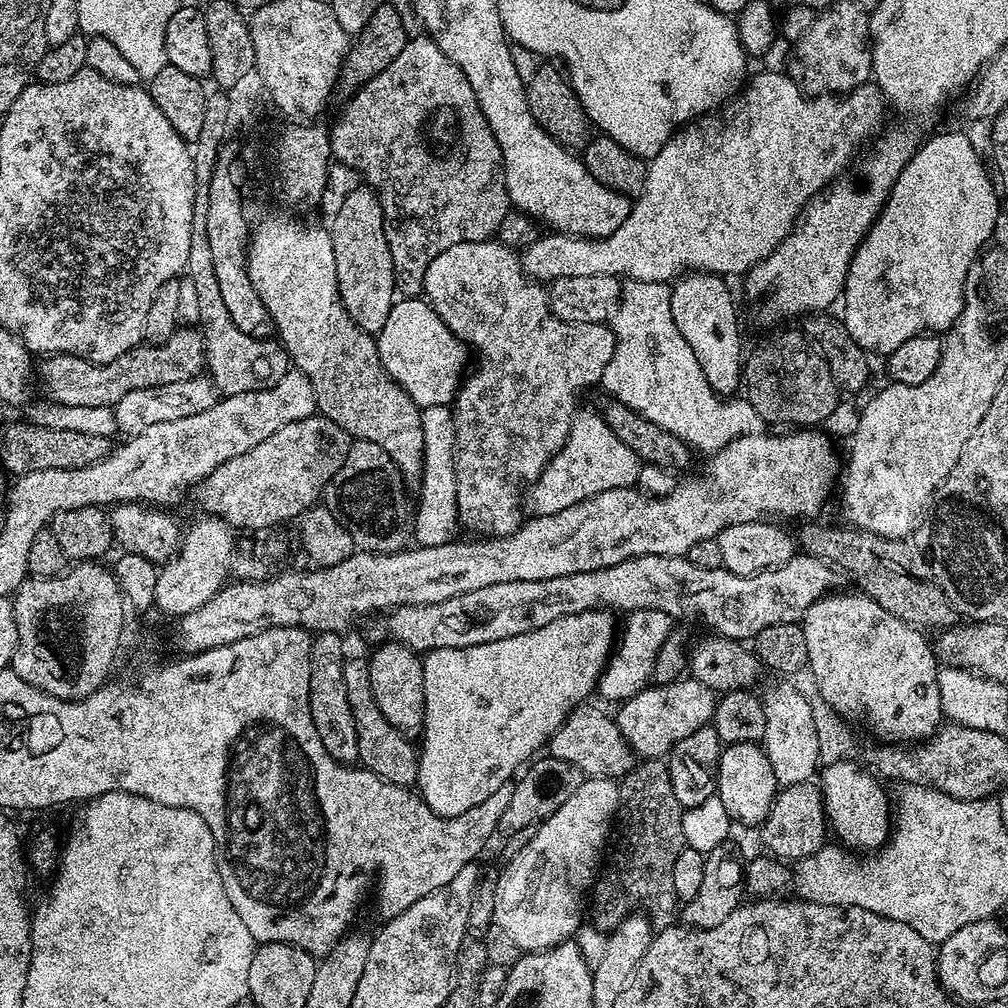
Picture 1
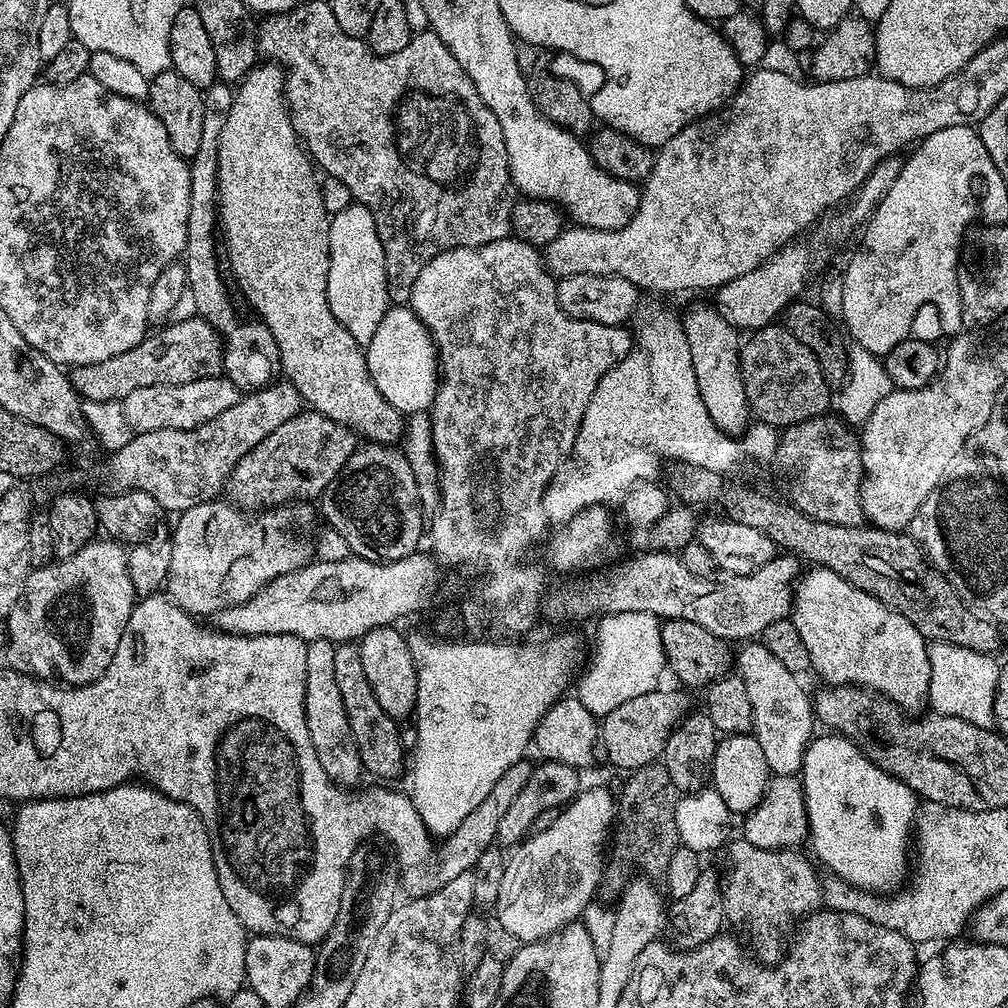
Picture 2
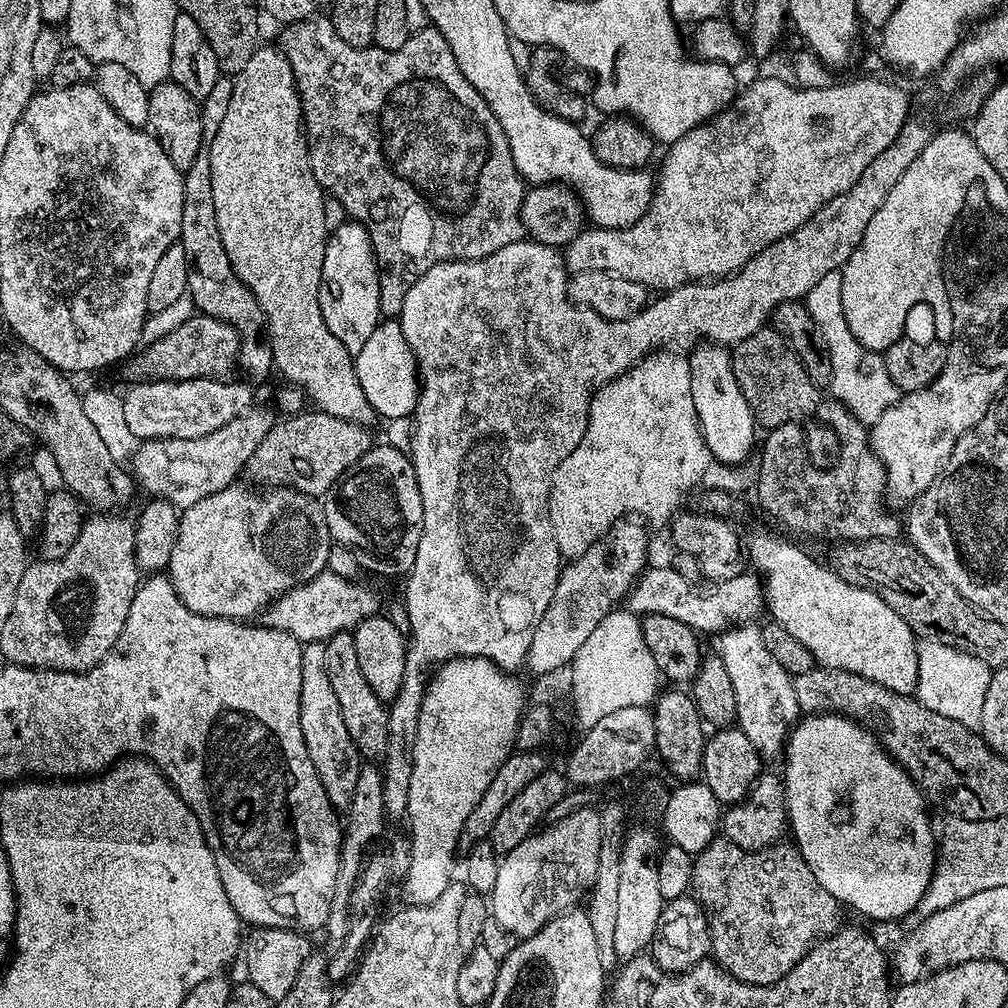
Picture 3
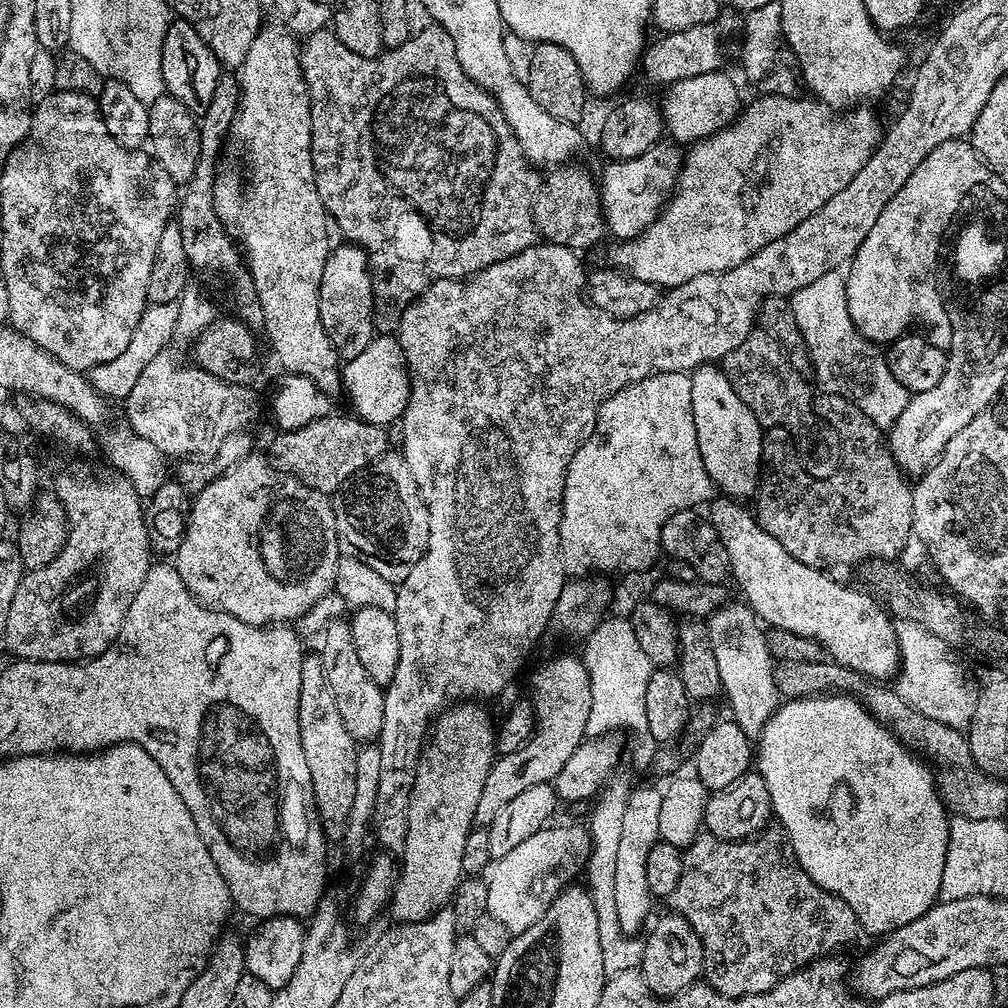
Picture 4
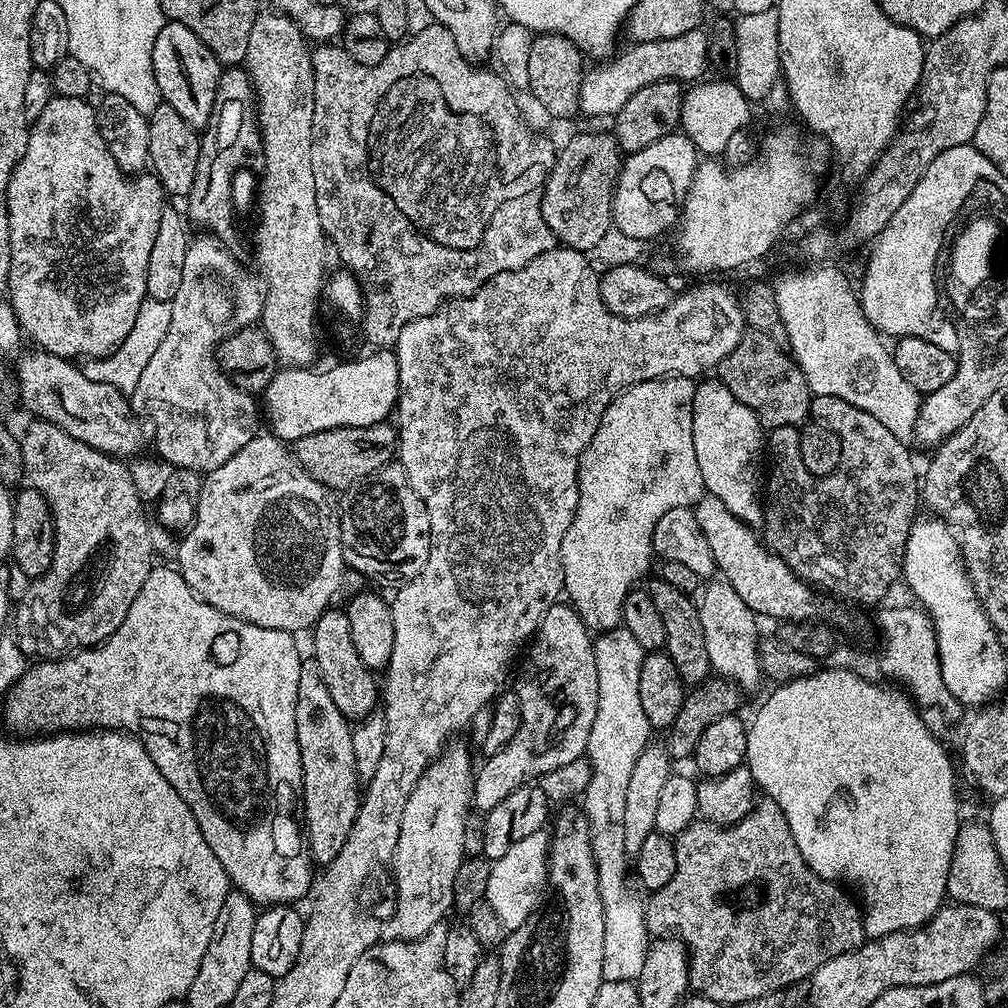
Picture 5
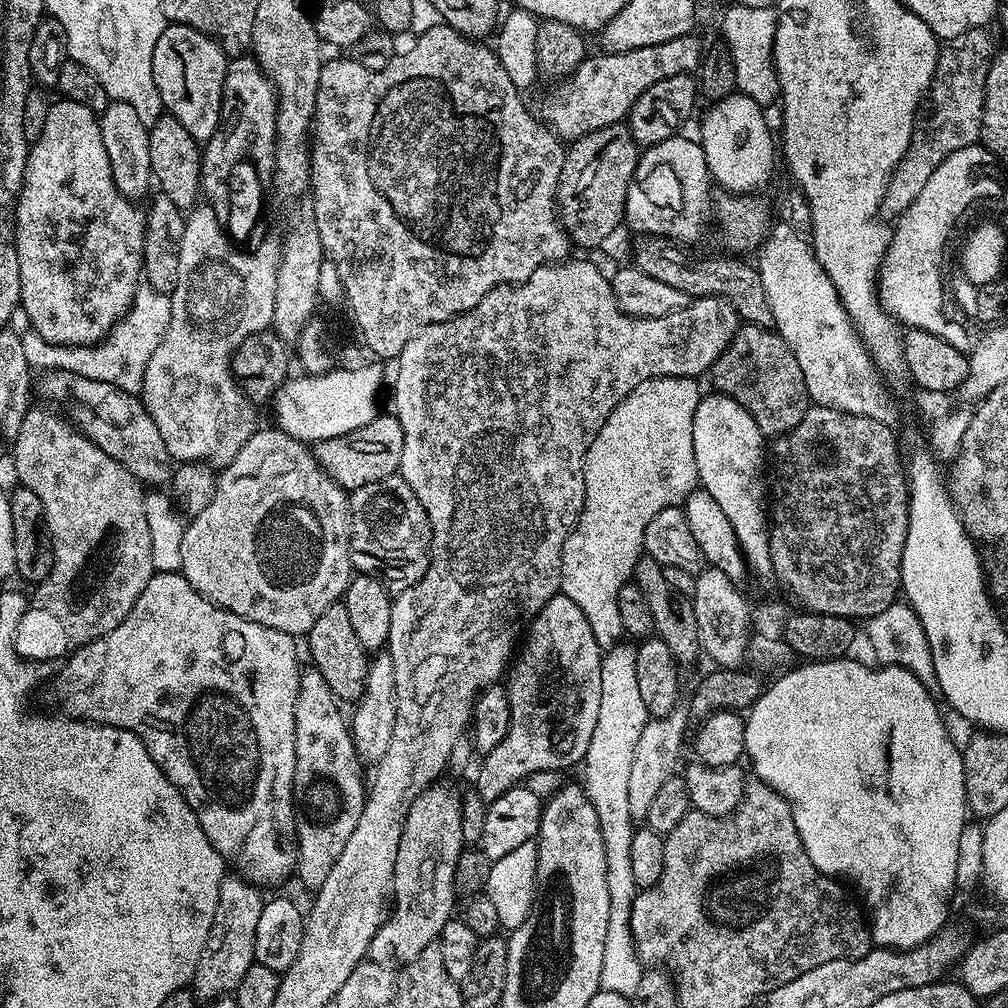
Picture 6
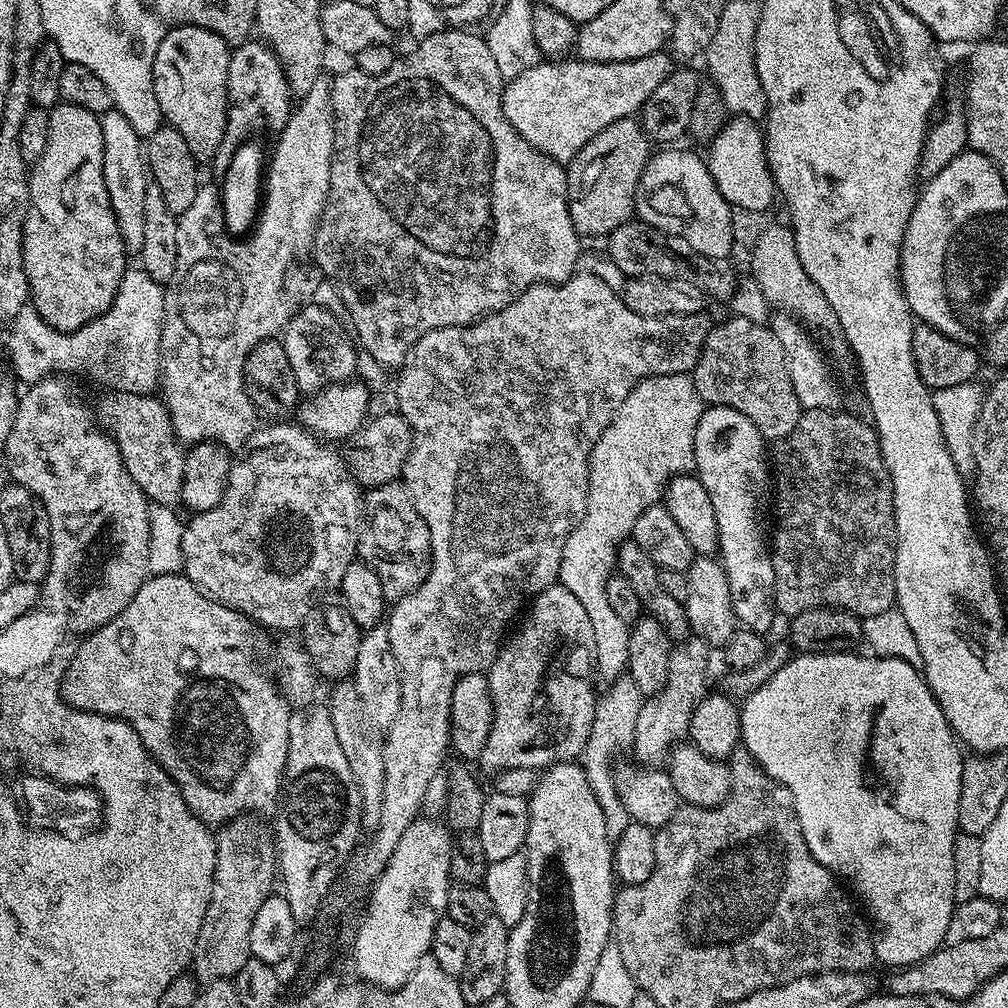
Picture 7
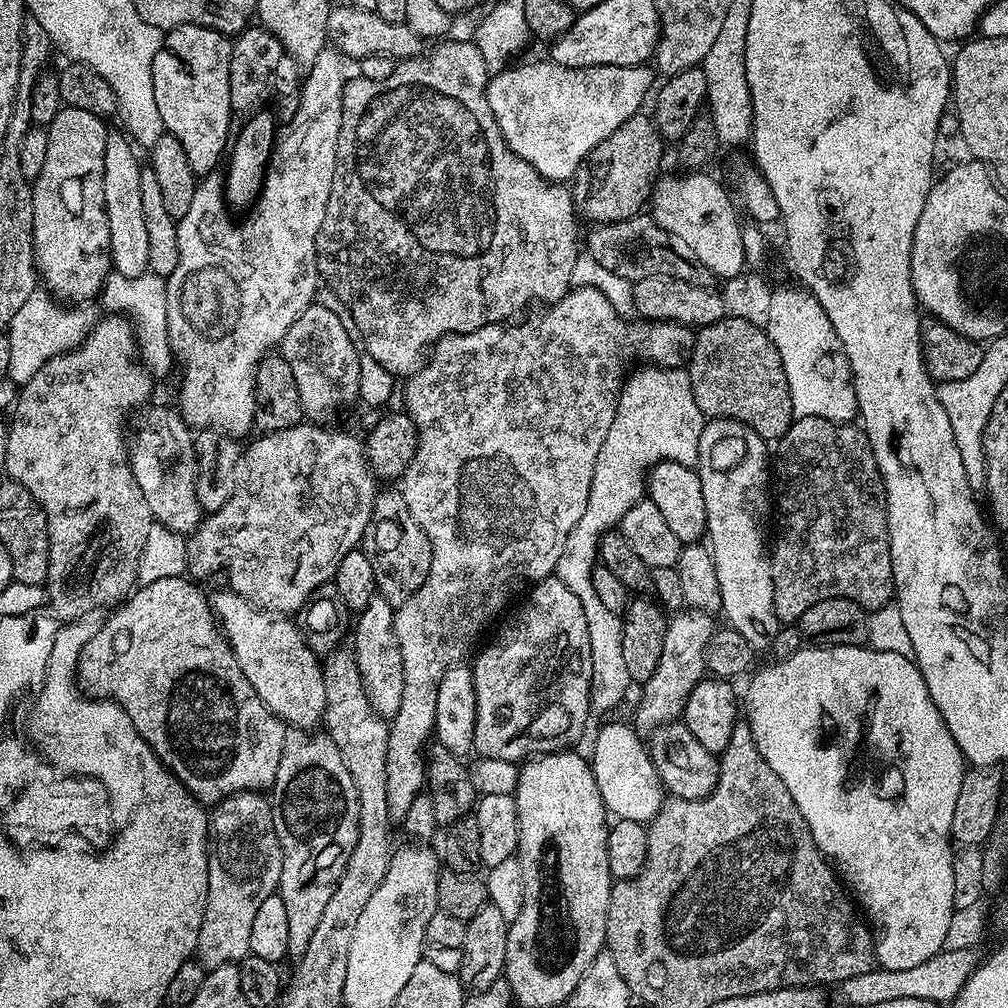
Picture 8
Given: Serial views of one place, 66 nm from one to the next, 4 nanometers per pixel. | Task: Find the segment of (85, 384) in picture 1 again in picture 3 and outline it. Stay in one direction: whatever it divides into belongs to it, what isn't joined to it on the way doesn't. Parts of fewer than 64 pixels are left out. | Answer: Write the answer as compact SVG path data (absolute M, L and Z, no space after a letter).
M193 314L178 330L158 338L158 342L137 351L127 361L129 381L149 380L222 380L237 379L240 368L240 335L233 324L222 322L213 316Z

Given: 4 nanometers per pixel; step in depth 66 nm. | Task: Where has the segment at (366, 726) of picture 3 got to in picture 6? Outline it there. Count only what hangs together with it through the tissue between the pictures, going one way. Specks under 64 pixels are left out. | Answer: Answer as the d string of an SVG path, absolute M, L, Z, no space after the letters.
M337 602L326 606L318 622L314 622L314 626L307 632L307 640L308 652L312 655L311 667L316 668L318 674L322 674L322 678L326 678L326 686L330 686L332 695L337 701L355 702L359 700L366 682L370 656L362 646L362 642L358 642L354 629L350 627L350 618L346 614L344 603Z

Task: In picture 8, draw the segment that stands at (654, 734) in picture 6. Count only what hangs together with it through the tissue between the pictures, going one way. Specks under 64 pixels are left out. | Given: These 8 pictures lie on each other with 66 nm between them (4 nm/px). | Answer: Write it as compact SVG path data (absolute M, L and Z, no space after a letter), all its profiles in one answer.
M681 610L668 621L668 629L662 642L662 655L654 674L643 681L640 701L636 704L634 727L641 734L650 734L655 728L679 721L684 715L690 690L705 679L708 644L714 631L713 617L703 610Z

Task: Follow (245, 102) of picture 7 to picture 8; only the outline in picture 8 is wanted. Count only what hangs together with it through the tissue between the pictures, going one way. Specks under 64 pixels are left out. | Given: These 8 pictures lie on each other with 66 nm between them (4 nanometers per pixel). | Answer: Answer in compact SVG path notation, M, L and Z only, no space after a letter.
M263 27L254 28L239 33L238 39L233 41L230 62L233 121L238 124L244 123L253 113L265 107L264 100L272 100L278 96L280 102L278 108L276 107L277 117L283 123L288 123L297 112L297 106L300 105L302 99L299 67L284 51L278 38L264 31Z

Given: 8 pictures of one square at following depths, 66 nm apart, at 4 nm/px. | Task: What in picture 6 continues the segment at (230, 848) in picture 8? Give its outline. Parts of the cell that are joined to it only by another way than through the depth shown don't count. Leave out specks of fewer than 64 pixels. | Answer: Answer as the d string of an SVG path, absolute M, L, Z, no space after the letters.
M236 874L225 875L218 890L218 910L214 910L214 922L206 938L206 946L198 958L196 973L192 975L191 991L200 1002L227 997L235 993L238 982L254 963L254 934L258 930L258 918L266 903L260 897L261 889Z

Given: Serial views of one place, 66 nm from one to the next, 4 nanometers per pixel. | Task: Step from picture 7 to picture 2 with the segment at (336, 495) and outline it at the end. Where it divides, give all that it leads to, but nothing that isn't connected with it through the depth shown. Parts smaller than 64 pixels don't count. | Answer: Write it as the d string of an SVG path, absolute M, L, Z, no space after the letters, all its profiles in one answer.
M217 498L190 506L190 510L179 513L177 520L180 521L170 537L172 553L166 592L183 612L193 618L212 618L218 610L226 610L254 598L254 594L261 592L267 584L284 574L305 568L317 555L318 512L308 502L282 504L279 508L265 508L259 514L249 514L235 504Z

